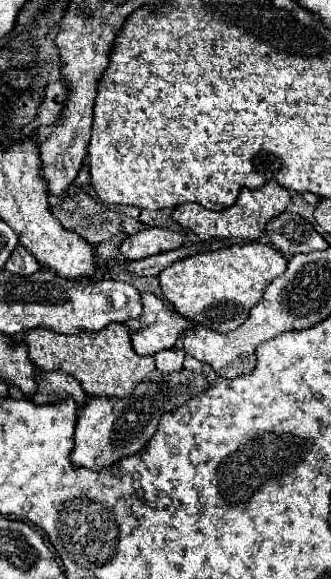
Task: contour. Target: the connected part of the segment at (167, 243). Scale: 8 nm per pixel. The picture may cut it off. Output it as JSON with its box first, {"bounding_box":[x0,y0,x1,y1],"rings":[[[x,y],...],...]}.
{"bounding_box":[121,228,185,260],"rings":[[[143,228],[137,234],[129,236],[121,244],[121,252],[127,260],[143,260],[155,254],[163,254],[175,250],[183,244],[185,232],[183,230],[169,230],[169,228]]]}

